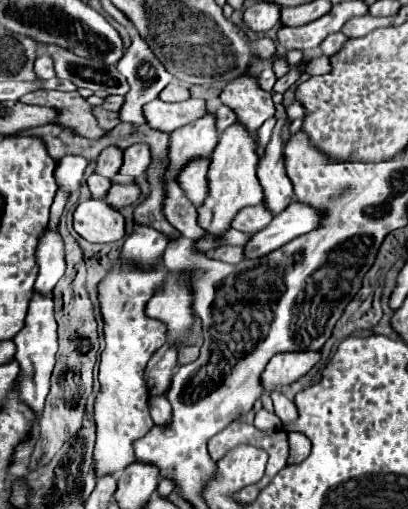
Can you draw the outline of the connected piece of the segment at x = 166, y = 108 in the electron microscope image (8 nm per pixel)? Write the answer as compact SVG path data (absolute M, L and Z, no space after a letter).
M154 99L144 105L148 125L168 133L194 119L200 119L204 111L206 111L204 99L186 99L180 103L164 103L160 99Z

